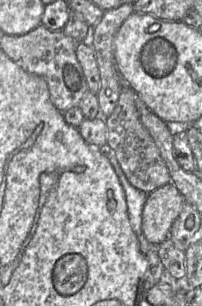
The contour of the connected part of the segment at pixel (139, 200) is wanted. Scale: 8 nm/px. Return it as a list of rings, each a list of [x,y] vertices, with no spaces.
[[[106,145],[101,150],[103,150],[103,153],[109,159],[124,189],[131,227],[138,237],[142,236],[142,212],[147,196],[150,193],[145,193],[130,184],[112,149]]]

